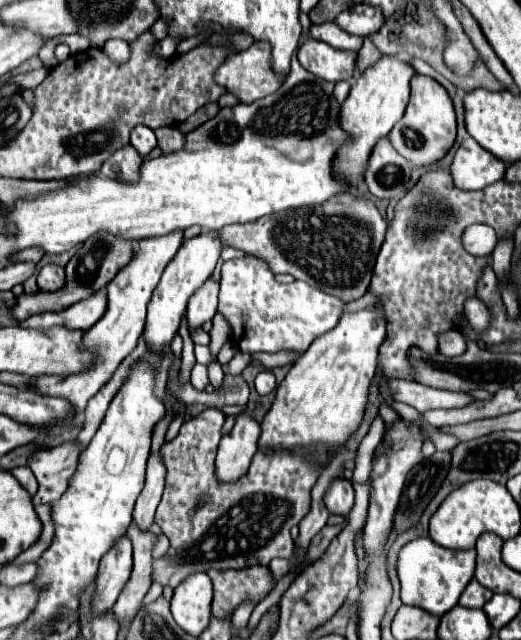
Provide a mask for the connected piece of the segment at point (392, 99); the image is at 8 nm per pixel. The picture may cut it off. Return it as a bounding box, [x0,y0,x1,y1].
[333,57,415,193]

